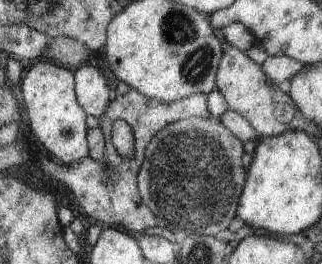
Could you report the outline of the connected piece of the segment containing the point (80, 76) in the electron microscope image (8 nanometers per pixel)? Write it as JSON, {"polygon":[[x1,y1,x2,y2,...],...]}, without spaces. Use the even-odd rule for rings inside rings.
{"polygon":[[85,64,79,67,76,73,76,92,89,116,98,118,110,105,105,77,95,67,87,67]]}

